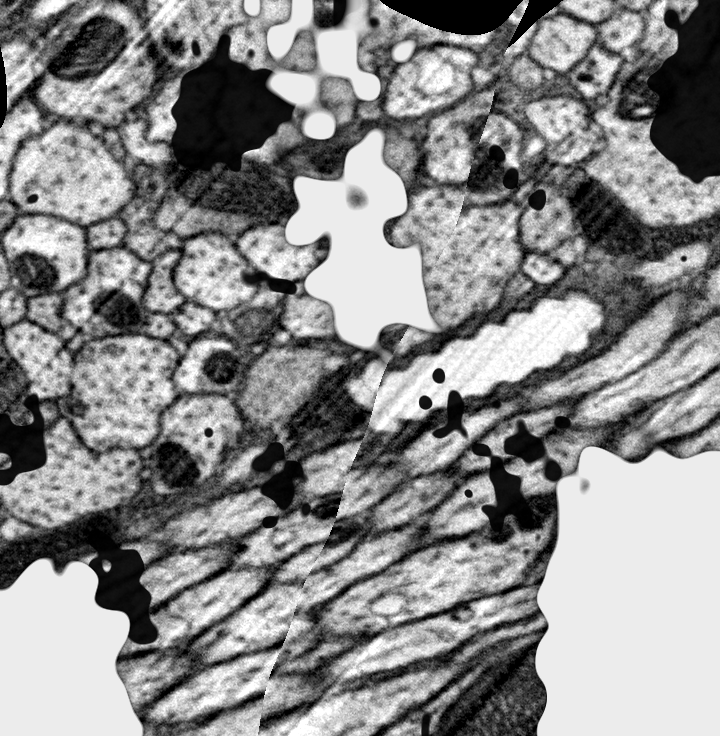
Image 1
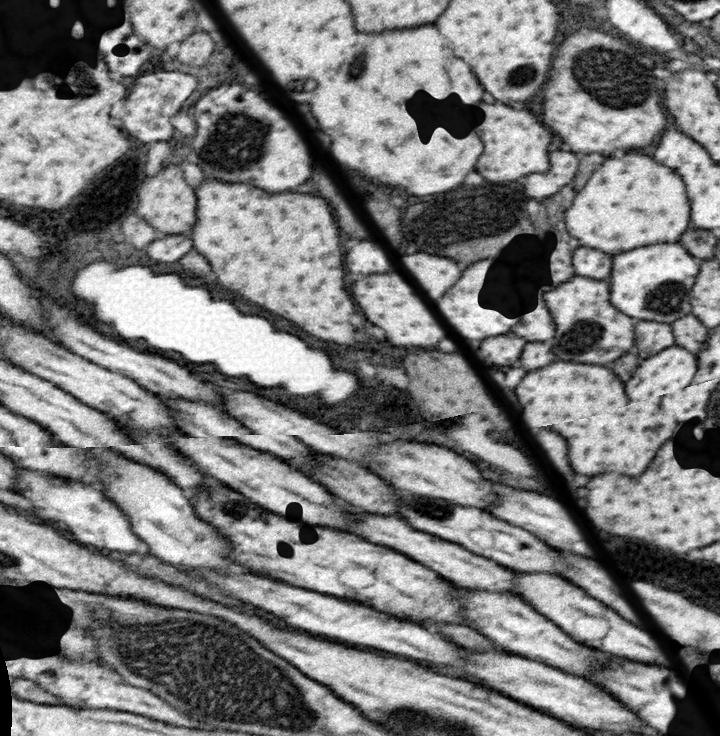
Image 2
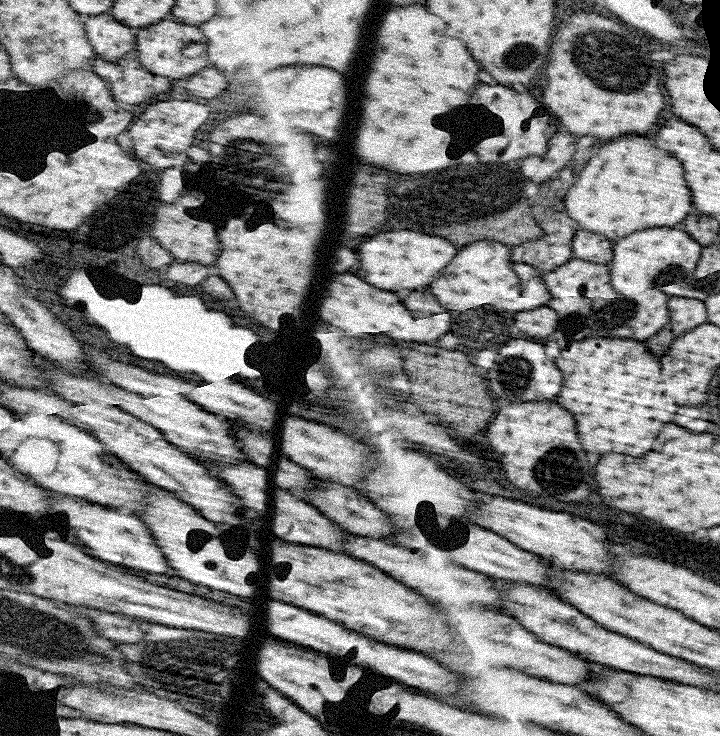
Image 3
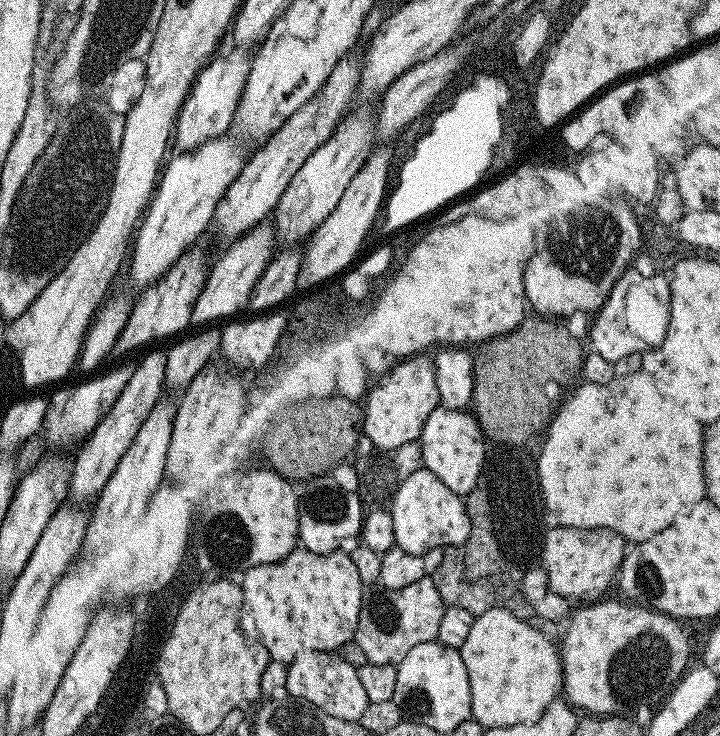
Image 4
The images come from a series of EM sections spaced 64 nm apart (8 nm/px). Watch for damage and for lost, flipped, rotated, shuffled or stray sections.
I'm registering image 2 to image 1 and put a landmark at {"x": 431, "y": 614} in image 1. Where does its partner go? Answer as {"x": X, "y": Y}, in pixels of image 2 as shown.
{"x": 309, "y": 590}

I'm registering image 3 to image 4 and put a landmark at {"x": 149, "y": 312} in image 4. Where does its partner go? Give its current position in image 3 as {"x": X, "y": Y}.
{"x": 290, "y": 587}

